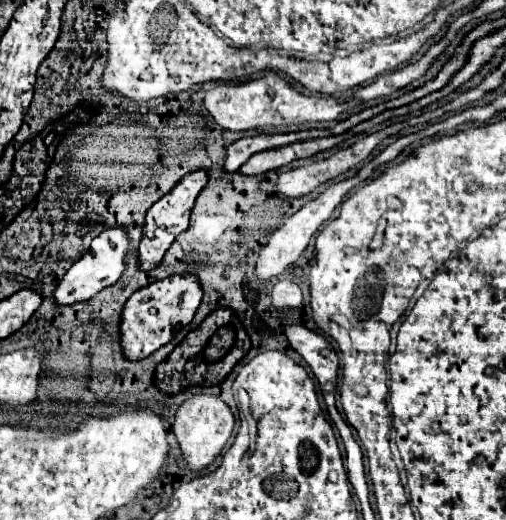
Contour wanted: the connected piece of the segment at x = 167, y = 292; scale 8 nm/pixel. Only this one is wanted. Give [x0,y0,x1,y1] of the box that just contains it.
[120,275,202,361]

